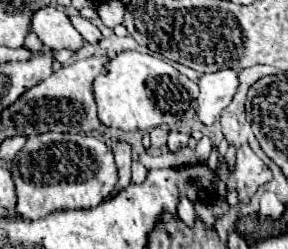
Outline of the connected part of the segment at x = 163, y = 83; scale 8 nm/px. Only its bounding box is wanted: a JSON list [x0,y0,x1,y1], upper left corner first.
[93,51,193,131]

